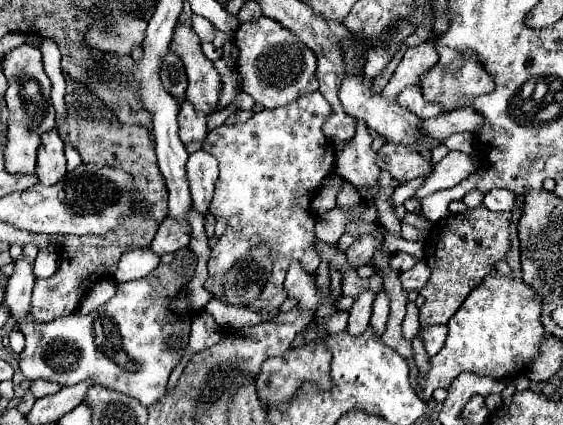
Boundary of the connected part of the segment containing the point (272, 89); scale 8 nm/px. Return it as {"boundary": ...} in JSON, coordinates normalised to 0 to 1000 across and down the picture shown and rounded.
{"boundary":[[[464,40],[456,49],[442,49],[432,59],[417,73],[414,92],[417,111],[425,115],[421,172],[428,176],[432,214],[446,224],[453,242],[467,247],[471,256],[488,256],[517,242],[538,219],[567,209],[567,191],[560,181],[563,129],[531,87],[528,111],[517,111],[524,101],[520,78],[478,40]]]}

